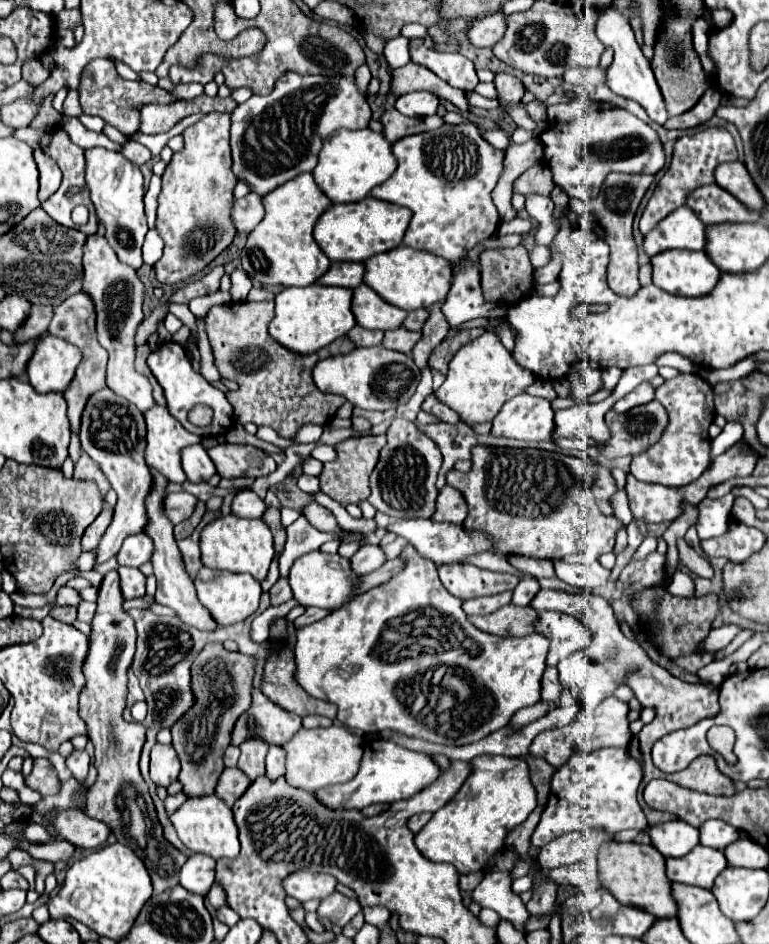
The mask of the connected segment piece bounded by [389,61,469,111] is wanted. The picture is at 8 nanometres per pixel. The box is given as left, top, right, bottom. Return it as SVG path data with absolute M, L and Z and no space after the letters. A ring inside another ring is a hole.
M413 61L399 67L399 69L393 69L391 83L389 83L389 93L393 93L395 97L401 97L401 95L411 93L411 91L435 93L435 95L439 95L439 99L451 101L457 109L469 111L469 103L467 103L461 89L451 87L447 81L439 79L433 71L429 71L423 65L413 63Z

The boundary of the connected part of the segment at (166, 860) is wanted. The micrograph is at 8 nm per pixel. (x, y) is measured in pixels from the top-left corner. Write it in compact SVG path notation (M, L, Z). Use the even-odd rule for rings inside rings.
M109 571L99 587L97 615L91 623L93 633L89 637L89 659L85 661L87 687L81 693L81 717L85 719L89 727L89 739L95 745L93 763L99 771L97 781L89 791L85 813L97 821L107 823L119 843L145 843L145 849L133 851L145 861L145 867L153 879L153 893L161 895L179 883L177 875L187 857L163 839L153 801L139 773L139 755L145 745L147 729L141 727L141 723L127 723L123 719L127 697L127 667L133 661L137 633L133 619L123 611L121 603L123 595L119 587L119 573Z

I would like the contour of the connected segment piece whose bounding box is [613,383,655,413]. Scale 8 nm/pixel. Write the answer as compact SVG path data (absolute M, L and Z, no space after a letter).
M641 383L639 387L635 387L631 393L627 393L623 399L619 399L615 405L613 405L613 409L617 411L617 413L625 413L625 411L629 411L629 409L633 409L633 407L637 407L637 405L645 405L645 403L649 403L649 401L653 401L655 399L655 387L651 385L651 383Z

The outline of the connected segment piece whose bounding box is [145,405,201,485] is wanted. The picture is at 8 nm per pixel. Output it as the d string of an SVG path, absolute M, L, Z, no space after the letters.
M155 405L153 411L145 413L147 421L147 465L159 471L169 483L185 483L185 471L181 467L181 451L189 445L201 443L199 435L189 433L173 415Z

